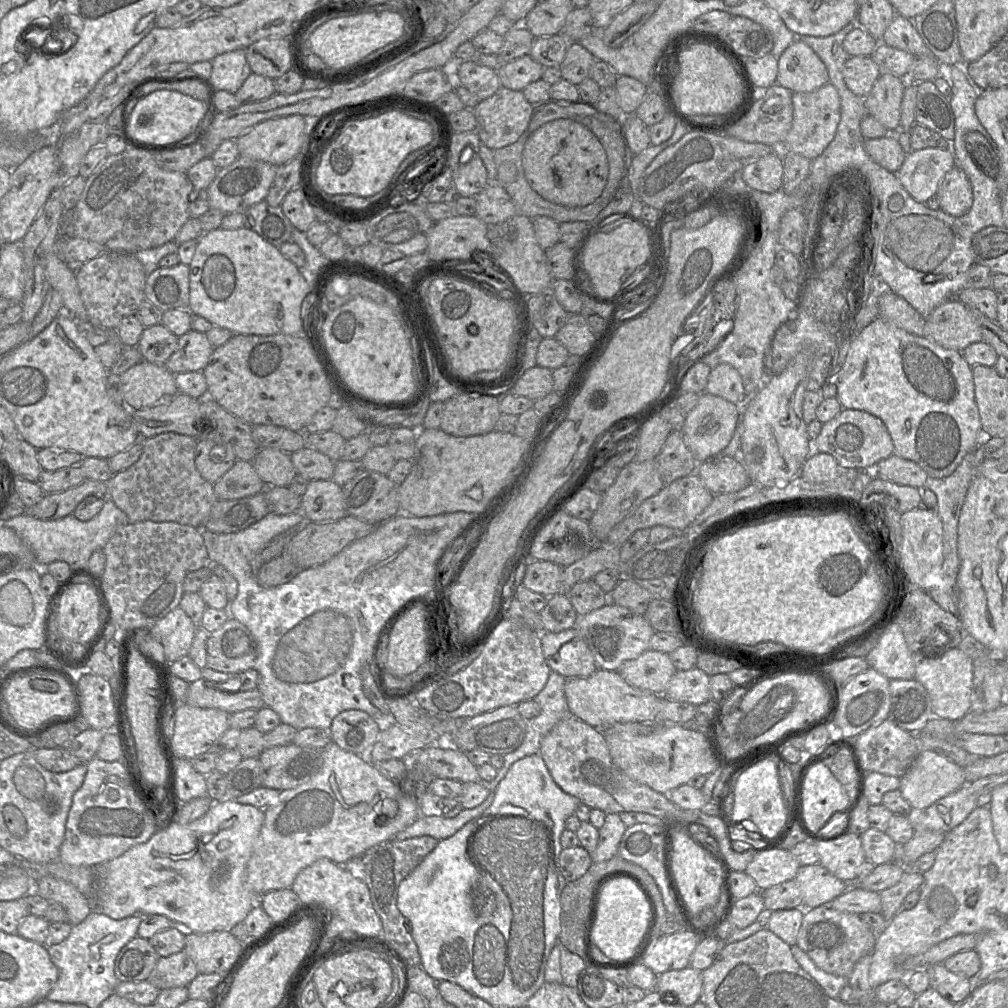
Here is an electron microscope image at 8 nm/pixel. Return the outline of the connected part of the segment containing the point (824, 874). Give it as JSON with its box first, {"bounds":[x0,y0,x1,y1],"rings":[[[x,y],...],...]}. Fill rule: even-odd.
{"bounds":[794,863,848,909],"rings":[[[819,863],[800,866],[794,880],[801,892],[803,909],[828,905],[848,889],[847,883]]]}

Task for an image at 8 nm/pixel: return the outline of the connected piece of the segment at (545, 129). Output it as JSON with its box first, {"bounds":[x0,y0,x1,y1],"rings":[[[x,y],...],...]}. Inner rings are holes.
{"bounds":[522,118,609,207],"rings":[[[568,118],[549,121],[528,137],[522,166],[534,191],[548,201],[567,207],[594,202],[603,192],[609,173],[607,155],[599,139],[586,126]]]}

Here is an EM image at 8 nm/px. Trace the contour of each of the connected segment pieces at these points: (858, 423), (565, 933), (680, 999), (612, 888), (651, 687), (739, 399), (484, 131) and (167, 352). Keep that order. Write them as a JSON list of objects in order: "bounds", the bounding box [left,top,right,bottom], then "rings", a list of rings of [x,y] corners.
[{"bounds":[812,409,894,470],"rings":[[[842,409],[836,417],[823,424],[820,435],[812,442],[814,451],[831,454],[840,468],[873,470],[881,460],[894,454],[894,443],[884,422],[857,409]]]},{"bounds":[559,855,669,960],"rings":[[[619,855],[614,856],[608,861],[604,861],[600,863],[592,863],[591,867],[581,878],[573,882],[567,883],[560,895],[561,914],[560,914],[559,943],[562,944],[570,952],[577,954],[584,960],[585,960],[585,954],[583,951],[583,934],[584,934],[584,928],[585,928],[585,924],[589,912],[589,902],[590,902],[593,885],[603,874],[615,869],[625,869],[625,870],[632,871],[636,873],[641,878],[641,880],[645,883],[657,907],[658,924],[661,925],[662,923],[664,923],[666,918],[668,917],[669,913],[665,908],[662,895],[657,884],[655,883],[652,876],[642,867],[626,861],[625,859],[621,858]]]},{"bounds":[654,966,702,1007],"rings":[[[688,966],[658,975],[654,990],[672,996],[681,1005],[692,1007],[699,1001],[702,984],[702,971]]]},{"bounds":[588,877,649,960],"rings":[[[610,877],[600,886],[596,896],[595,915],[589,925],[588,939],[609,959],[621,960],[630,957],[640,942],[649,920],[647,901],[628,878]]]},{"bounds":[618,649,677,695],"rings":[[[648,649],[638,657],[625,661],[618,672],[630,685],[663,695],[677,669],[669,653]]]},{"bounds":[705,363,746,404],"rings":[[[726,363],[711,370],[705,392],[722,397],[734,404],[742,404],[746,396],[740,373]]]},{"bounds":[473,86,535,150],"rings":[[[501,86],[492,96],[480,101],[473,109],[477,120],[477,133],[481,143],[495,150],[515,143],[527,129],[535,106],[524,96],[522,91],[515,91]]]},{"bounds":[137,324,178,364],"rings":[[[163,324],[145,327],[137,349],[143,360],[153,364],[165,364],[177,348],[178,337]]]}]

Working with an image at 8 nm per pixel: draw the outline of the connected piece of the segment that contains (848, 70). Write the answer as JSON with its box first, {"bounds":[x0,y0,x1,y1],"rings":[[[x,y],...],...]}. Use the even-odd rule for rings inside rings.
{"bounds":[843,56,881,97],"rings":[[[871,56],[849,57],[843,67],[843,78],[846,86],[855,95],[867,97],[881,70]]]}

